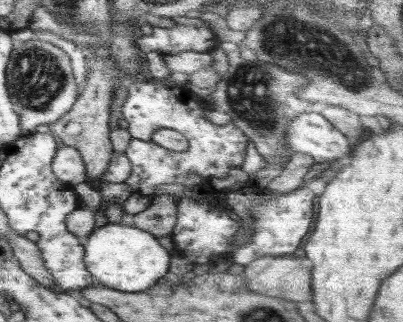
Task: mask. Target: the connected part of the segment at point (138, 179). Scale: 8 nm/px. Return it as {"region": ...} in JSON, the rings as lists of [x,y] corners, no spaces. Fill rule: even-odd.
{"region":[[[147,79],[131,81],[129,94],[122,106],[122,118],[129,124],[128,132],[133,136],[124,150],[124,155],[132,164],[132,172],[124,183],[132,192],[142,195],[162,194],[156,187],[162,184],[187,182],[189,172],[202,176],[203,182],[209,178],[226,178],[230,168],[242,168],[248,146],[247,136],[231,122],[216,125],[206,119],[209,106],[190,91],[188,86],[167,84]],[[159,128],[171,128],[186,134],[188,148],[185,152],[173,152],[151,140]]]}

